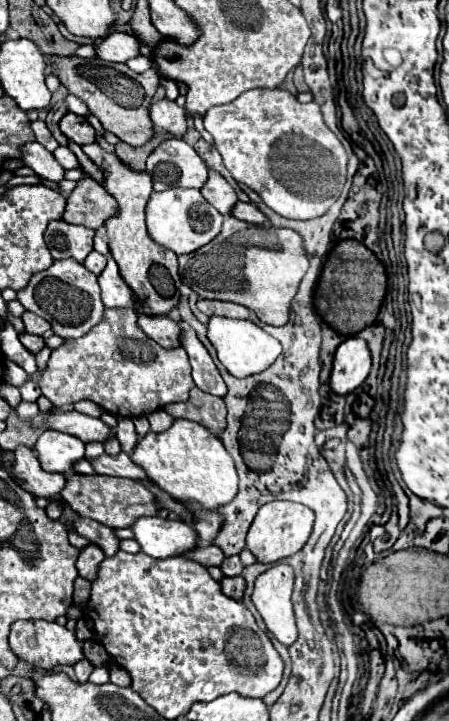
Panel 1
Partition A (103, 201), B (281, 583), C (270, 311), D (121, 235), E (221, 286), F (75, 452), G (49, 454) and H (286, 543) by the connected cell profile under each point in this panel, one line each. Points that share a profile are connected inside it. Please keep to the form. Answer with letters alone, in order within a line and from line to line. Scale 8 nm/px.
A
B
C E
D
F G
H

